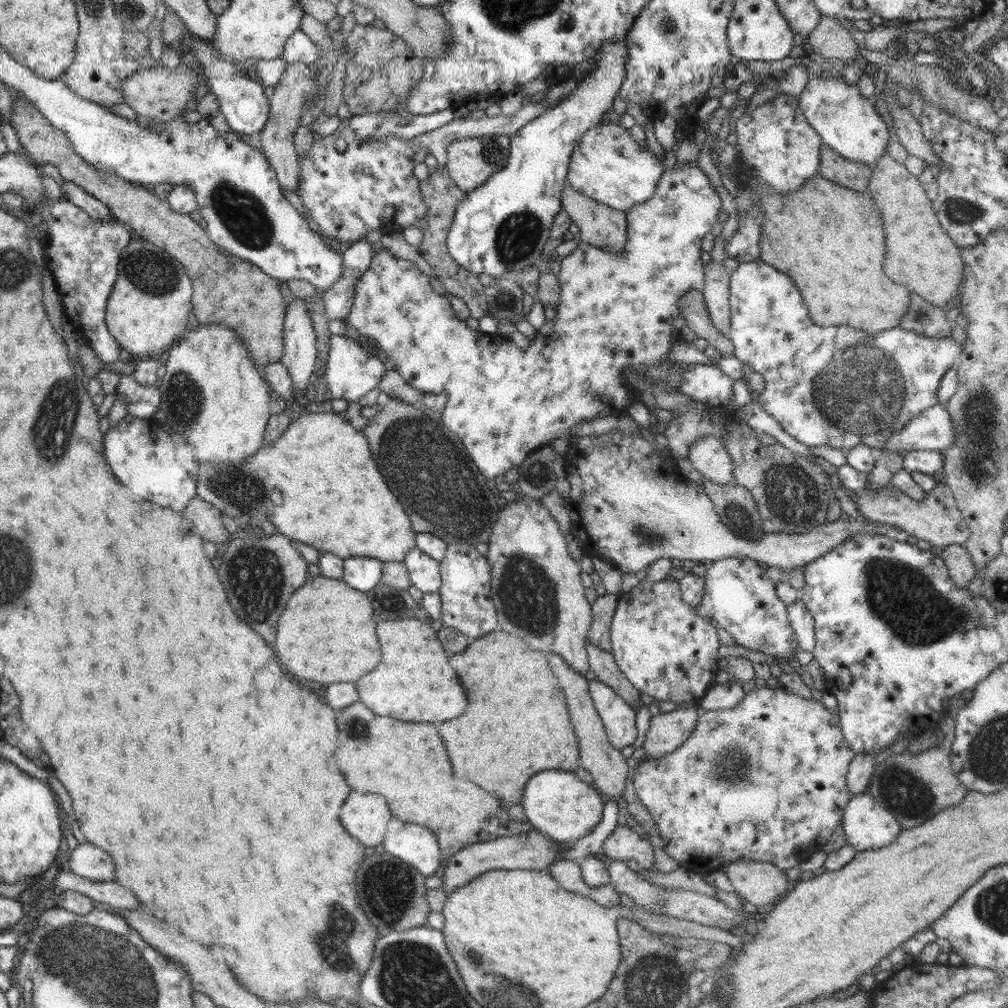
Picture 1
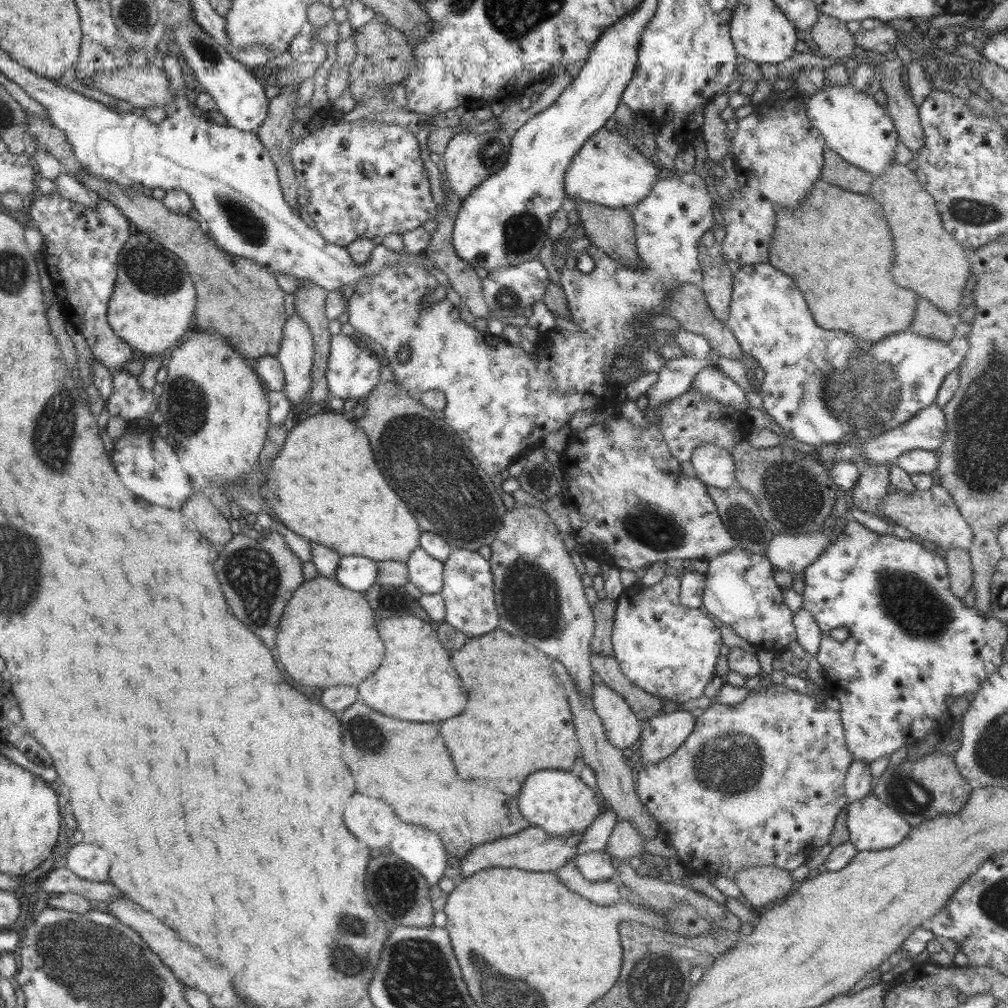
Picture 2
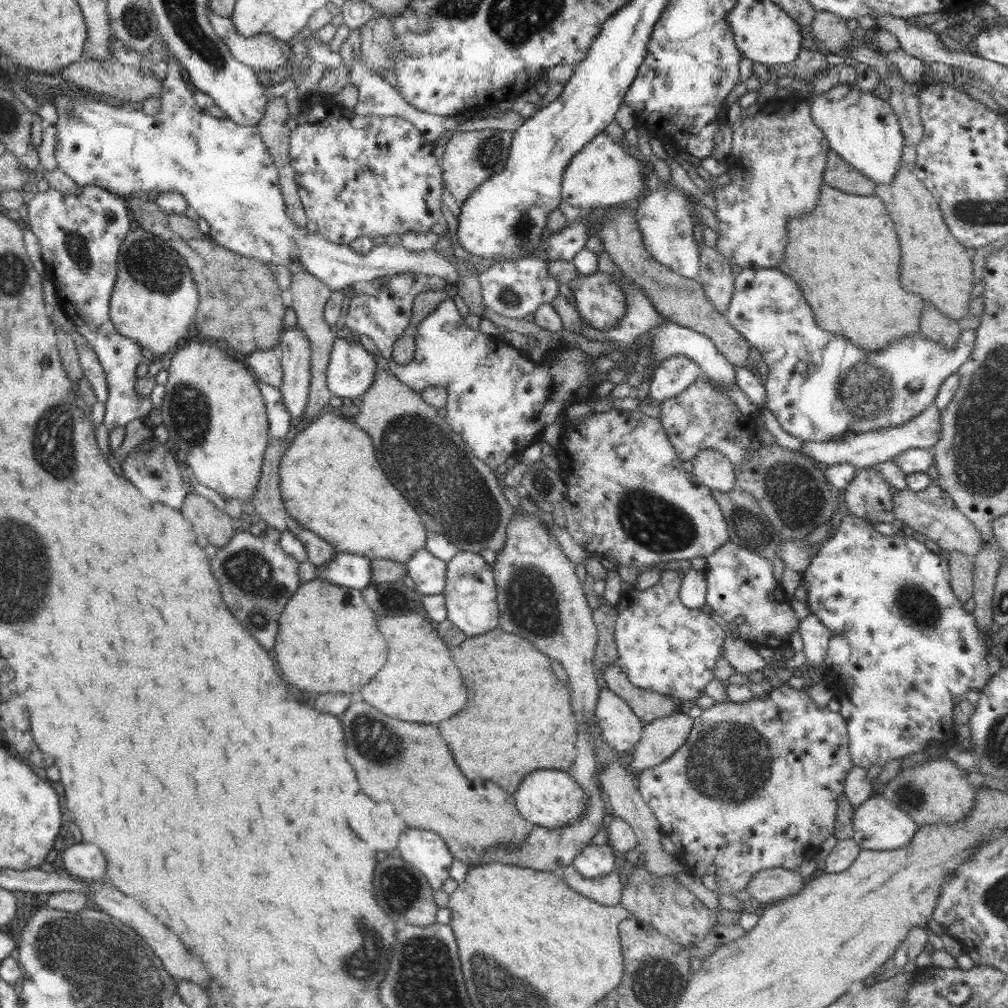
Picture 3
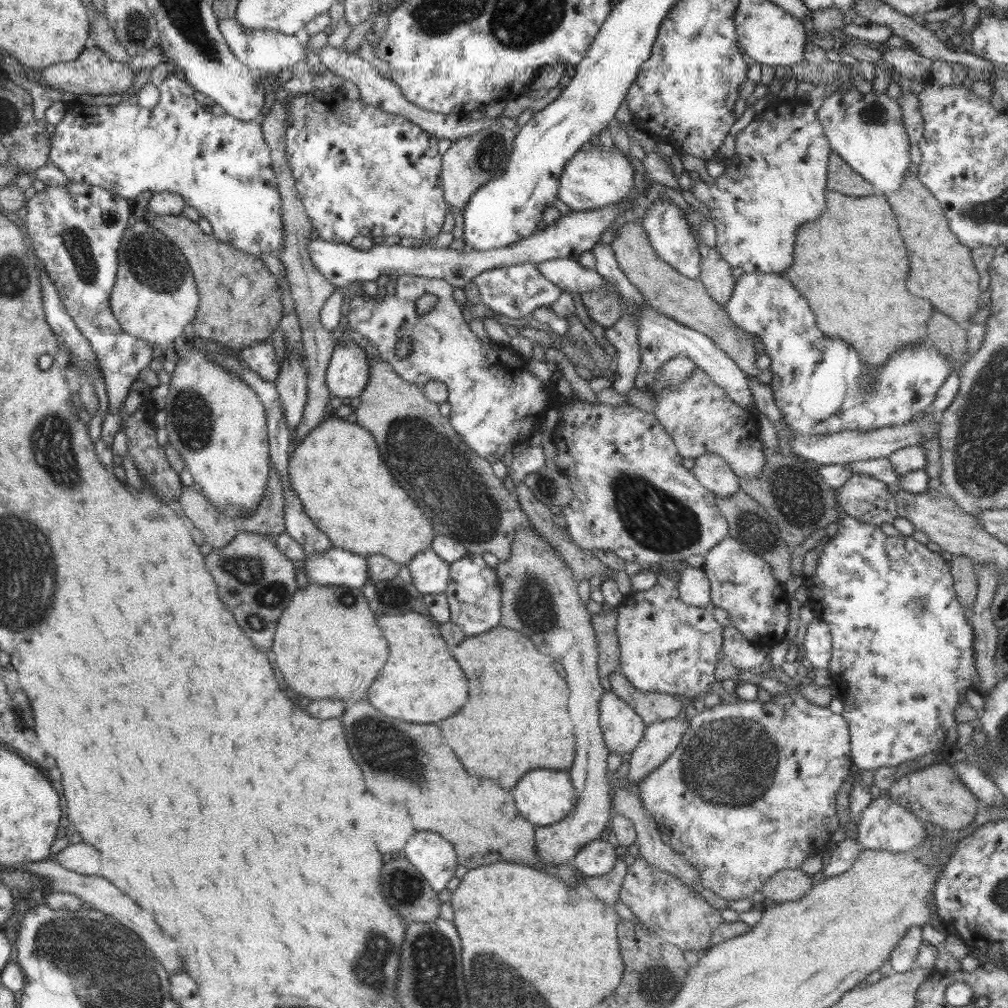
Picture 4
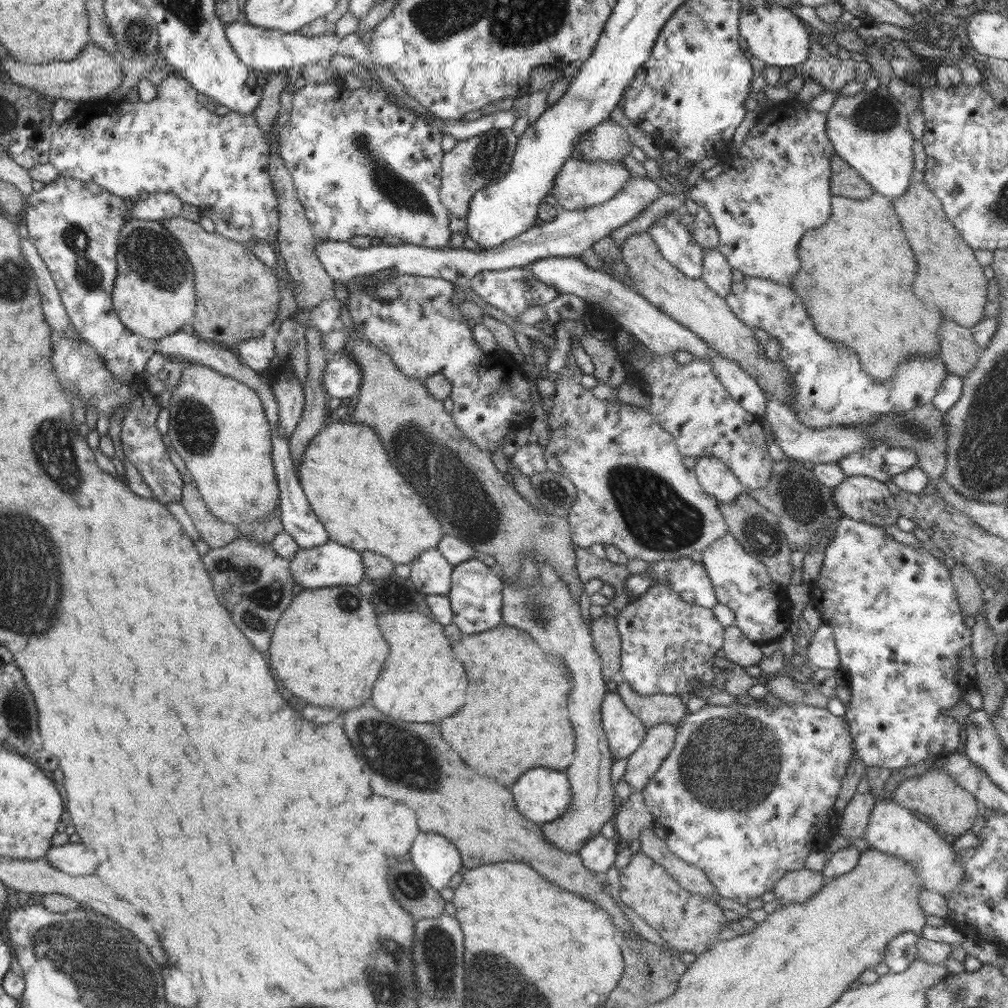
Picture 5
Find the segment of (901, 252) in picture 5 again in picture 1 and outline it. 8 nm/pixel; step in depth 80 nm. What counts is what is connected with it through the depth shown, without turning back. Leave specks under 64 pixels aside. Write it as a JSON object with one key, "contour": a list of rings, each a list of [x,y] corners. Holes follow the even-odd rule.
{"contour":[[[816,174],[806,180],[804,186],[789,193],[764,193],[759,198],[759,207],[765,218],[759,240],[759,259],[790,276],[816,324],[826,327],[850,325],[869,335],[899,326],[899,320],[910,304],[910,292],[882,272],[886,254],[883,222],[874,199],[867,193],[842,187]]]}

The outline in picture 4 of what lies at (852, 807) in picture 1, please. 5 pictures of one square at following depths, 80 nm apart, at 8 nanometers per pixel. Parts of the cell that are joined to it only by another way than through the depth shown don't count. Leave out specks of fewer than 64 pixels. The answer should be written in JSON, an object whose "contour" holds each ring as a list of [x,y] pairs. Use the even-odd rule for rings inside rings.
{"contour":[[[875,793],[872,802],[862,811],[856,831],[856,841],[861,850],[885,850],[899,853],[921,847],[928,836],[923,823],[914,816],[914,813],[906,810],[901,804],[896,804],[884,793]]]}

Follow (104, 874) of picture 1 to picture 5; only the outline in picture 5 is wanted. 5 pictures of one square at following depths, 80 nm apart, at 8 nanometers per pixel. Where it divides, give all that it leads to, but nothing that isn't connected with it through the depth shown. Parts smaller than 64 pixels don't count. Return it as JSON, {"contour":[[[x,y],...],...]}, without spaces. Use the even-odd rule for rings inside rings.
{"contour":[[[67,843],[61,846],[49,848],[46,860],[60,872],[66,872],[70,876],[88,876],[94,874],[94,866],[98,866],[98,858],[92,850],[80,843]]]}

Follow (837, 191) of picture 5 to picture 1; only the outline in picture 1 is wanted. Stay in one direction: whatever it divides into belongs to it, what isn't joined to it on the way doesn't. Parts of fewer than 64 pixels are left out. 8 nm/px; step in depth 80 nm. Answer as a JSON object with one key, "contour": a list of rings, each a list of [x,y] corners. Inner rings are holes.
{"contour":[[[826,145],[820,146],[819,176],[842,187],[866,193],[871,168],[864,163],[848,160]]]}

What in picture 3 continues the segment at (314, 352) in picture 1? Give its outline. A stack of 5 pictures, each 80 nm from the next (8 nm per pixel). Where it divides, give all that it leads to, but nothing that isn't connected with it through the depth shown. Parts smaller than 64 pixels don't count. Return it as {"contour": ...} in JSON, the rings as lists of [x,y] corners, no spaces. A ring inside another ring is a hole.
{"contour":[[[297,324],[286,328],[277,349],[283,370],[279,390],[291,420],[300,418],[309,402],[311,348],[305,336]]]}

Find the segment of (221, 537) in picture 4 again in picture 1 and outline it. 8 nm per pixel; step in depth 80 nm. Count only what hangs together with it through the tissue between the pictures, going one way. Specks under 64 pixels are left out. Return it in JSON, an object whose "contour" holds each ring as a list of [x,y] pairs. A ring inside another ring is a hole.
{"contour":[[[196,496],[186,506],[184,516],[194,522],[200,536],[215,543],[227,541],[230,533],[222,523],[223,514],[209,502]]]}

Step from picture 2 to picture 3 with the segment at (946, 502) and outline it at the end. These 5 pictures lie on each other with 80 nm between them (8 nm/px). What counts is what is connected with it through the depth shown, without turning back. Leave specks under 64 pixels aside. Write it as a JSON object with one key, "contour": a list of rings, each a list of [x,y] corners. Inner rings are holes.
{"contour":[[[931,484],[921,491],[913,491],[908,488],[898,489],[892,495],[895,520],[900,520],[909,525],[914,532],[924,534],[926,538],[933,540],[942,550],[958,551],[967,555],[976,556],[983,547],[982,537],[978,529],[970,523],[970,520],[942,490],[942,487]]]}

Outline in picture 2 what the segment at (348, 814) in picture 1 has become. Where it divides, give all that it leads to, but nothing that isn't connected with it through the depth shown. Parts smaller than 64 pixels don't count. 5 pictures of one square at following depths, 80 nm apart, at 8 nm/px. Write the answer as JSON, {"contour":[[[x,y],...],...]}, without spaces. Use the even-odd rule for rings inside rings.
{"contour":[[[356,792],[344,810],[344,822],[368,848],[384,848],[390,844],[398,818],[386,802]]]}

